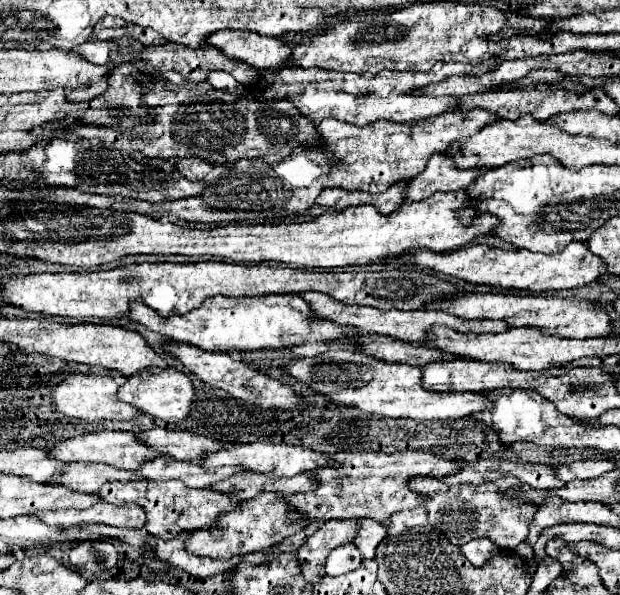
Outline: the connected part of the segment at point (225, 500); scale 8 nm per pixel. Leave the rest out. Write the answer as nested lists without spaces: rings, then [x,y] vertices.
[[[127,481],[127,483],[105,483],[95,495],[111,505],[123,505],[123,503],[135,503],[145,509],[147,523],[145,529],[161,539],[171,539],[179,531],[193,531],[193,529],[205,529],[221,511],[229,511],[229,507],[237,507],[237,499],[229,497],[225,493],[217,493],[213,489],[189,489],[181,481]]]

